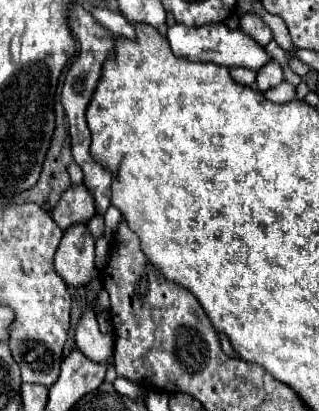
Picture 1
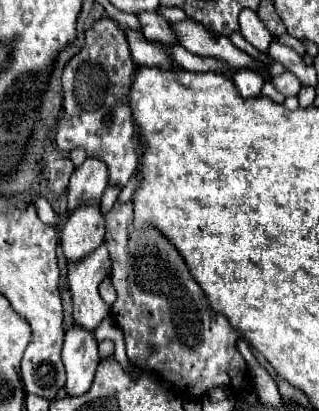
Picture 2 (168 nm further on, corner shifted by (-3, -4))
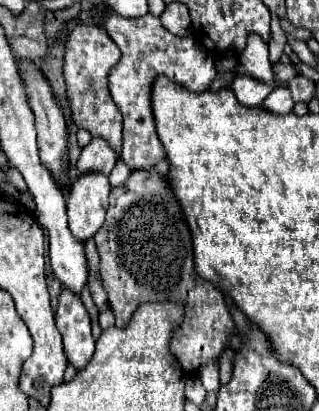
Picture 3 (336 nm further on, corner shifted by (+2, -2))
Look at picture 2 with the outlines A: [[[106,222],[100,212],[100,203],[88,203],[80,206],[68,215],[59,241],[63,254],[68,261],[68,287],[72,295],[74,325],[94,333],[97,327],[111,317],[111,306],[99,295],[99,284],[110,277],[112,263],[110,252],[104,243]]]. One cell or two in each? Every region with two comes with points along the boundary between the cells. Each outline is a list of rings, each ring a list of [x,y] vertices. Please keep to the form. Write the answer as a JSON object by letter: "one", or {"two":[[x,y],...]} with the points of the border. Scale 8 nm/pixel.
{"A":{"two":[[103,243],[79,261],[68,263]]}}

